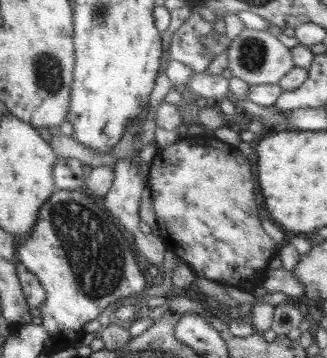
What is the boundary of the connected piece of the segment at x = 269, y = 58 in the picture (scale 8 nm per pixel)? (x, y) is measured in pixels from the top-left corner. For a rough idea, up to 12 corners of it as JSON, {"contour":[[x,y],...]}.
{"contour":[[245,29],[227,49],[234,77],[278,84],[294,63],[277,36]]}

